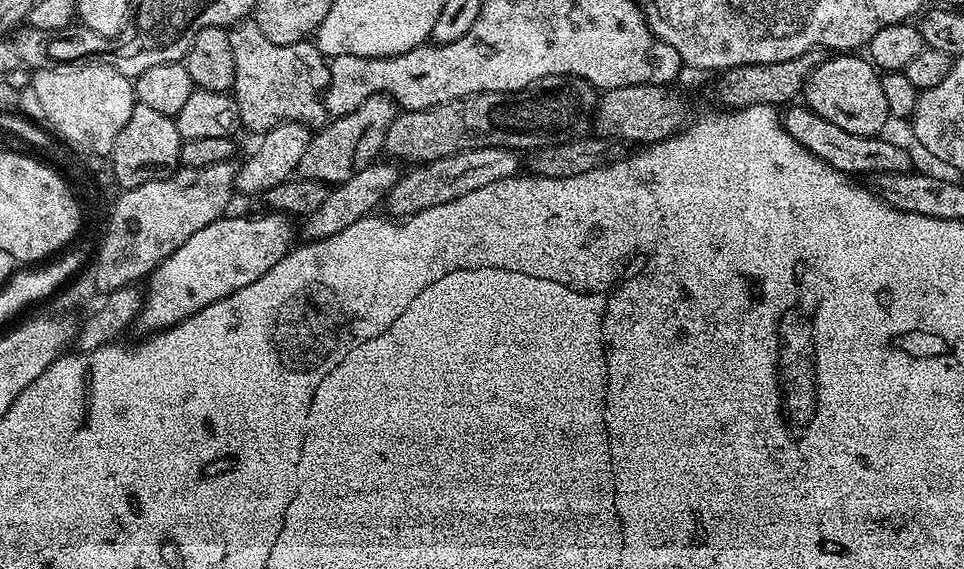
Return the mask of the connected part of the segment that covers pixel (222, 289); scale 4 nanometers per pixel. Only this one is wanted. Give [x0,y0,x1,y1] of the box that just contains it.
[138,212,294,330]

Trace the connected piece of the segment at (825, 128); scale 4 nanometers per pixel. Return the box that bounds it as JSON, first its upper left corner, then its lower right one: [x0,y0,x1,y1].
[782,102,908,178]

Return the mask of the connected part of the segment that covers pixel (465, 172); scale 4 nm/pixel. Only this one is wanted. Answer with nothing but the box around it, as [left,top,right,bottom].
[387,146,522,218]

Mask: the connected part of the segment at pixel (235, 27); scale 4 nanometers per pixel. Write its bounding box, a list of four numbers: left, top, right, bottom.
[228,18,329,134]

